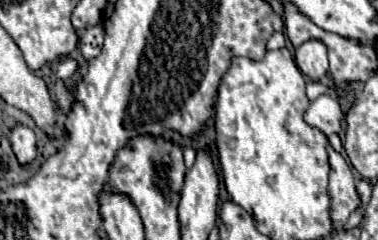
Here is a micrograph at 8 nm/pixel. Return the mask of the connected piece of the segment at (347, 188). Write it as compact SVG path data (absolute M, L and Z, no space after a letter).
M327 144L329 154L329 198L331 198L331 220L345 222L349 214L359 206L359 196L355 192L355 180L345 158Z

